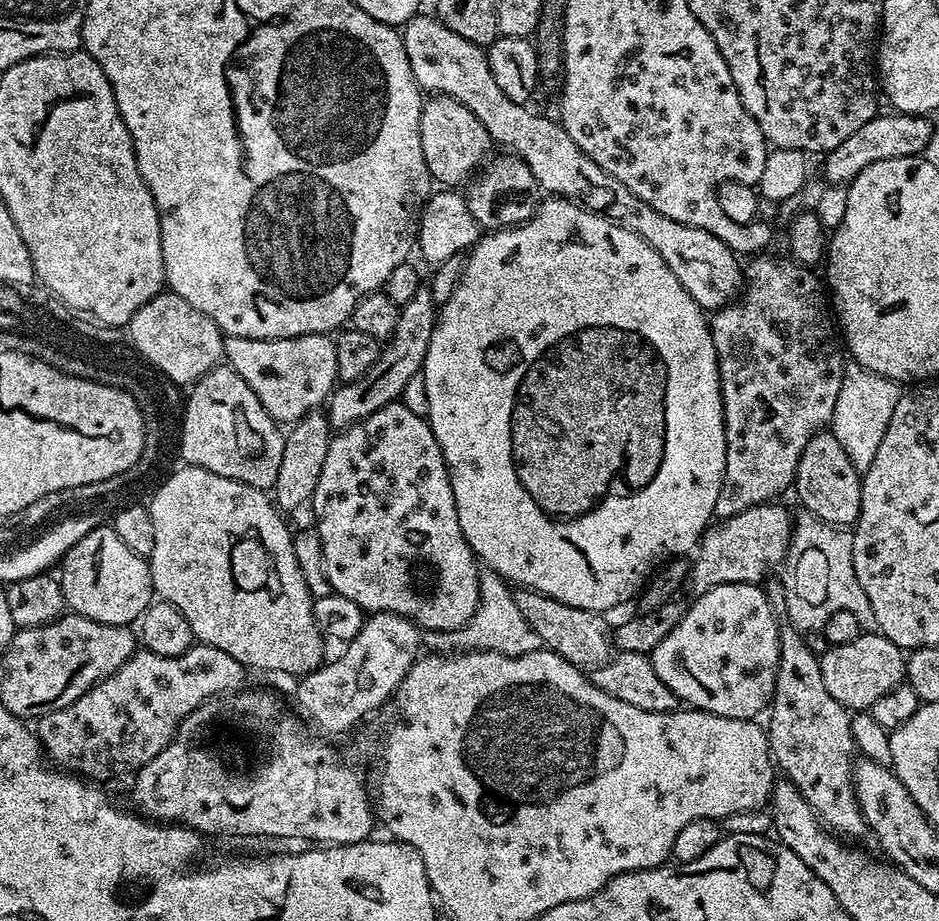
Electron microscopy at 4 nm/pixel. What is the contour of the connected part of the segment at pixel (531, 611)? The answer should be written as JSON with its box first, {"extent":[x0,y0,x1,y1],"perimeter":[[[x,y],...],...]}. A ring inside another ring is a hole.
{"extent":[515,590,614,670],"perimeter":[[[531,590],[517,591],[515,599],[522,617],[534,628],[547,651],[556,652],[581,670],[600,668],[612,659],[614,640],[610,635],[610,624],[608,628],[607,622],[604,621],[607,619],[601,613],[566,606],[566,602],[558,602]]]}

